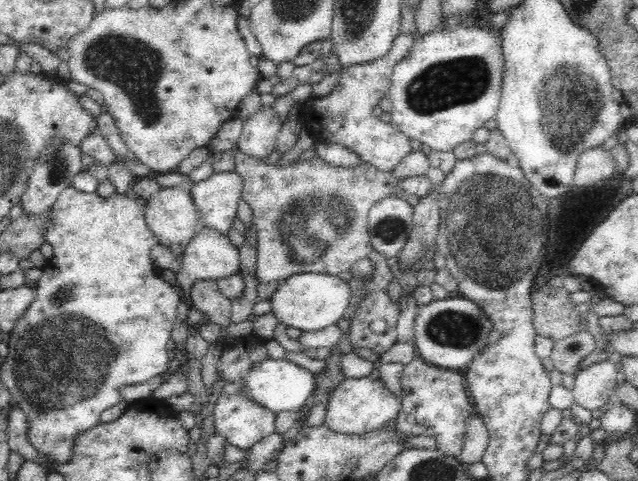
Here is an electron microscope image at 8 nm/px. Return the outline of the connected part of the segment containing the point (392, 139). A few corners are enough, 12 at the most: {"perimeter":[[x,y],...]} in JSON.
{"perimeter":[[400,33],[385,56],[337,72],[305,104],[316,140],[342,144],[379,170],[410,139],[372,110],[409,54]]}

